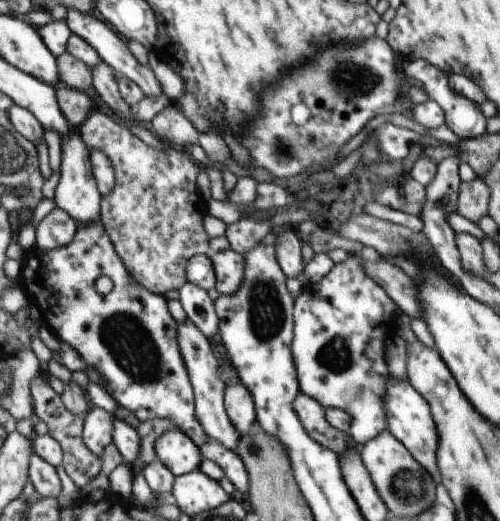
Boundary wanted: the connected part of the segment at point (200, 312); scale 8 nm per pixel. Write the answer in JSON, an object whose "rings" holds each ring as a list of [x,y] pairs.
{"rings":[[[191,282],[179,289],[179,300],[187,318],[189,318],[207,338],[219,331],[220,319],[217,317],[216,305],[209,298],[207,290]]]}

